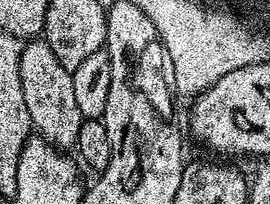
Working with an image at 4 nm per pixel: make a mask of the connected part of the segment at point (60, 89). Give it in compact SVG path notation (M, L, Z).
M32 39L20 51L20 78L22 99L26 99L26 111L32 120L32 129L57 149L71 150L78 139L78 127L82 127L85 121L78 111L78 103L74 103L72 70L58 63L58 55L50 51L45 41Z

